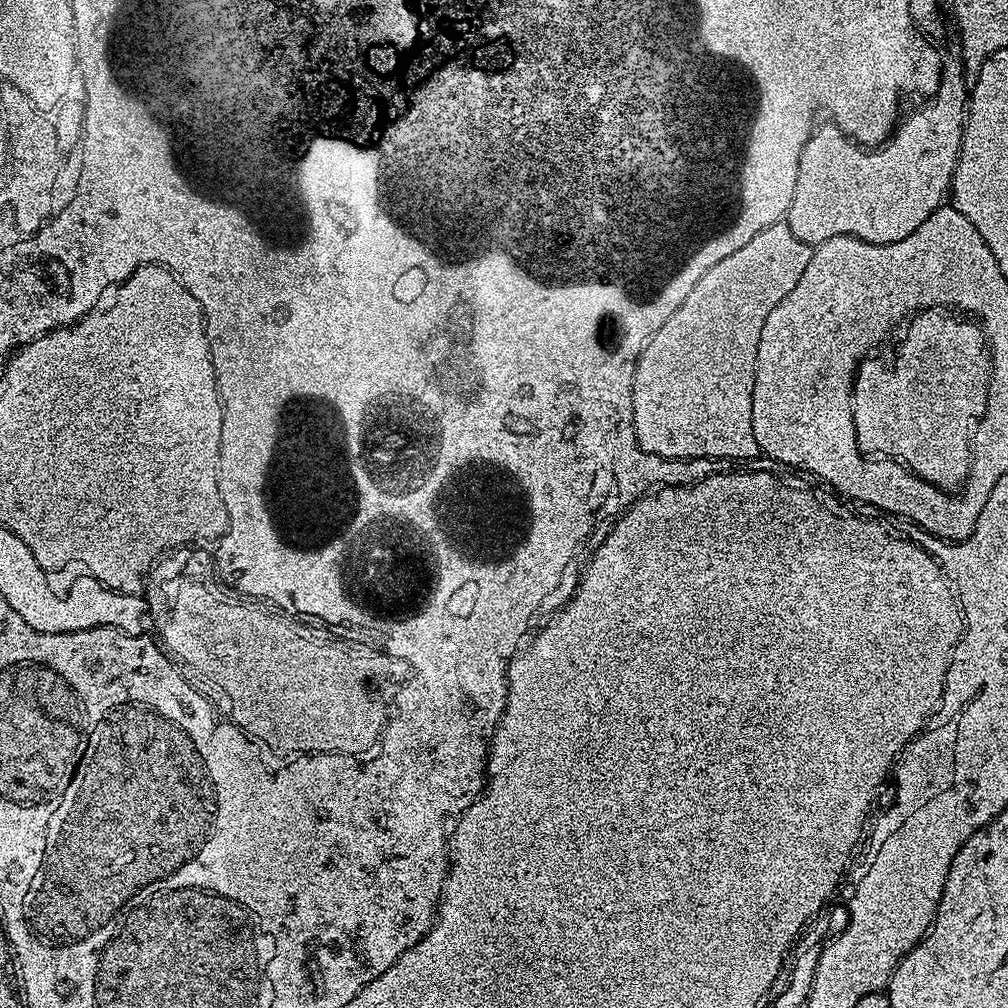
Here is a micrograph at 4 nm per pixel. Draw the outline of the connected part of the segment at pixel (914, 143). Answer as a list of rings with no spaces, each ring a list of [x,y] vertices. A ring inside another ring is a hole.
[[[945,59],[940,70],[940,85],[934,95],[925,99],[928,101],[920,110],[909,116],[907,113],[893,127],[892,135],[875,146],[861,146],[835,123],[828,122],[821,128],[819,125],[805,139],[804,148],[796,162],[796,185],[786,213],[786,223],[794,238],[813,246],[835,236],[853,236],[867,244],[889,244],[910,238],[910,234],[914,234],[914,230],[918,230],[918,226],[922,226],[922,222],[926,222],[934,210],[942,207],[952,187],[970,95],[966,80],[964,84],[964,76],[966,69],[959,59]]]

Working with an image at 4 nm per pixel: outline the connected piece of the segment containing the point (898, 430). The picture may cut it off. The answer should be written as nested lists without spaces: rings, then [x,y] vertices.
[[[942,310],[916,313],[907,328],[904,341],[893,352],[885,356],[869,354],[856,369],[856,378],[852,382],[856,441],[860,451],[869,458],[899,460],[915,476],[921,476],[935,488],[956,490],[968,479],[970,437],[974,432],[973,425],[972,428],[968,425],[972,420],[972,404],[983,406],[988,402],[992,365],[984,334],[979,323]]]

